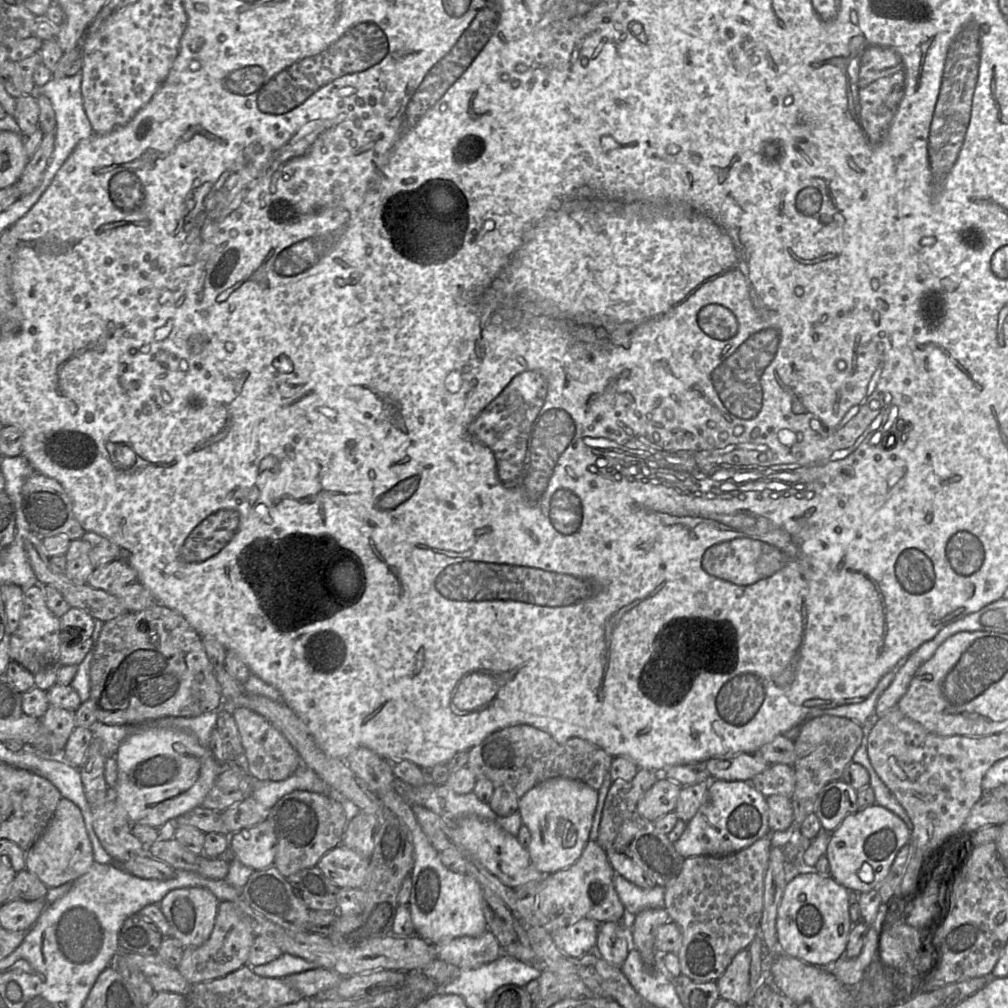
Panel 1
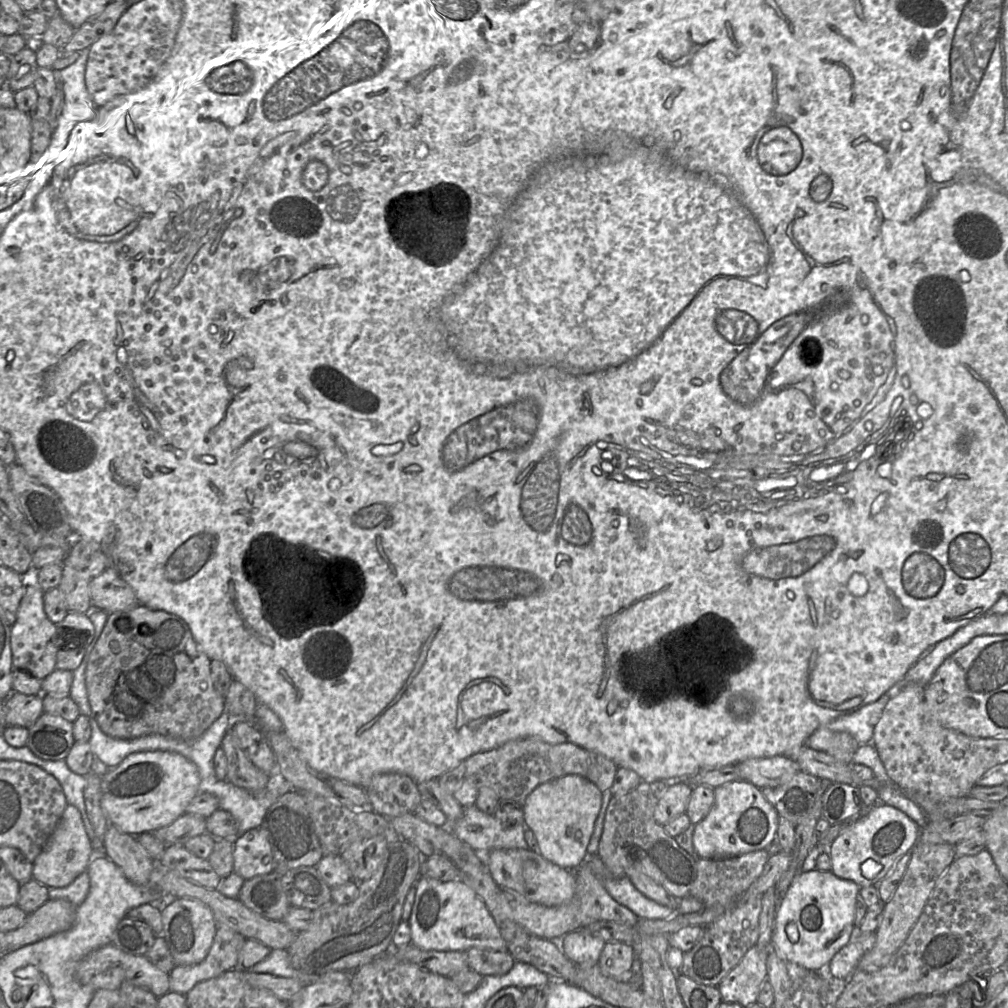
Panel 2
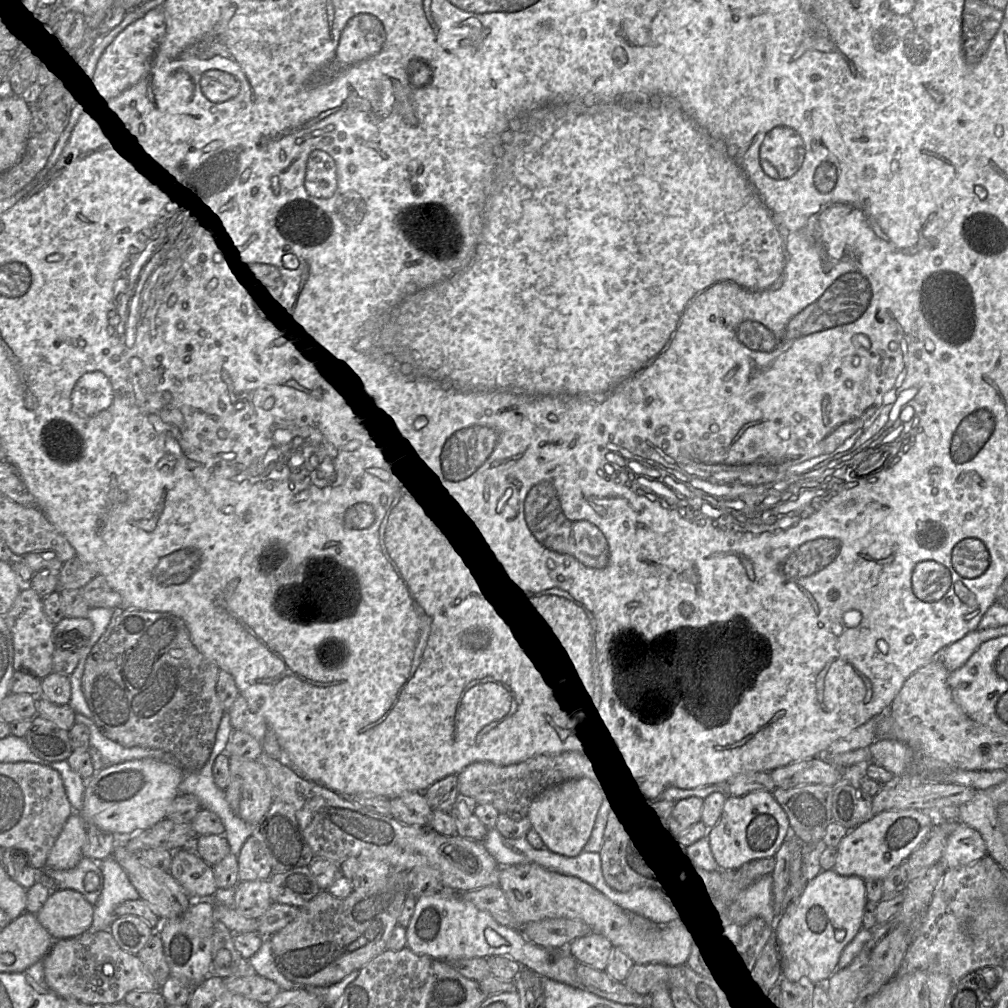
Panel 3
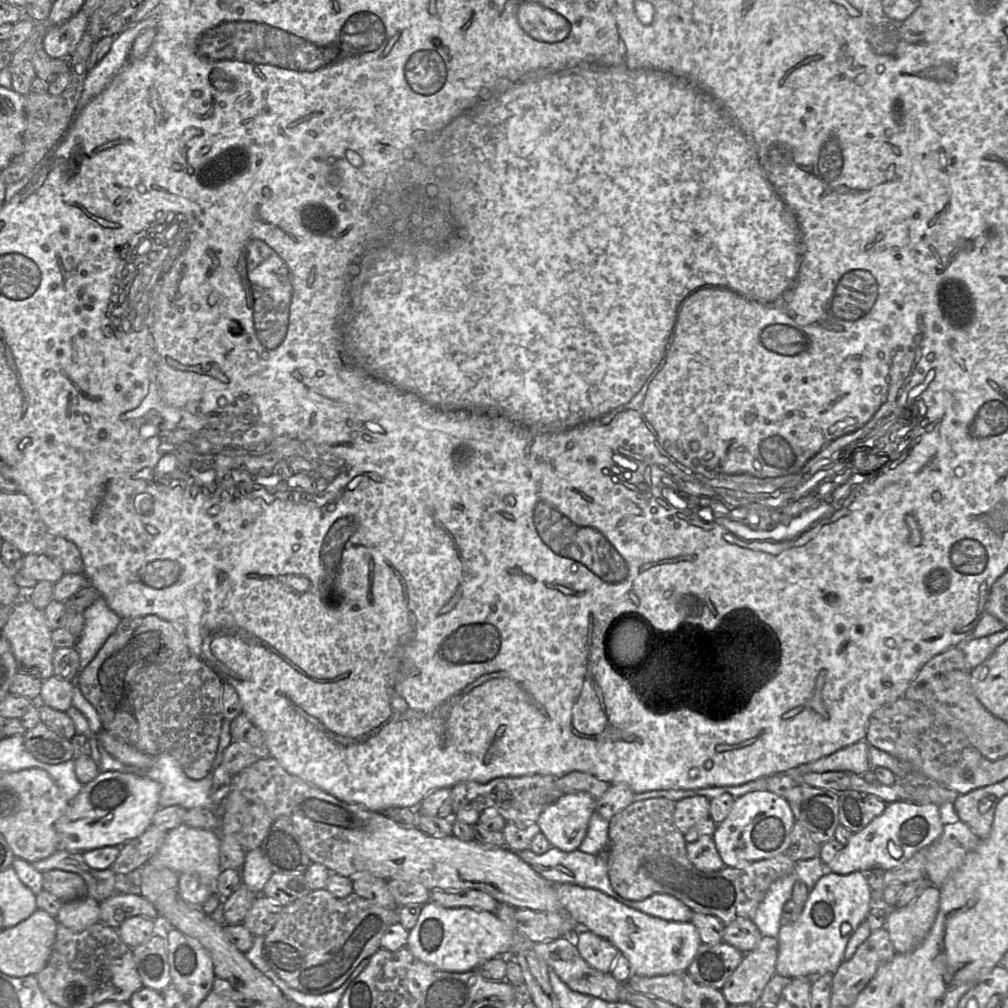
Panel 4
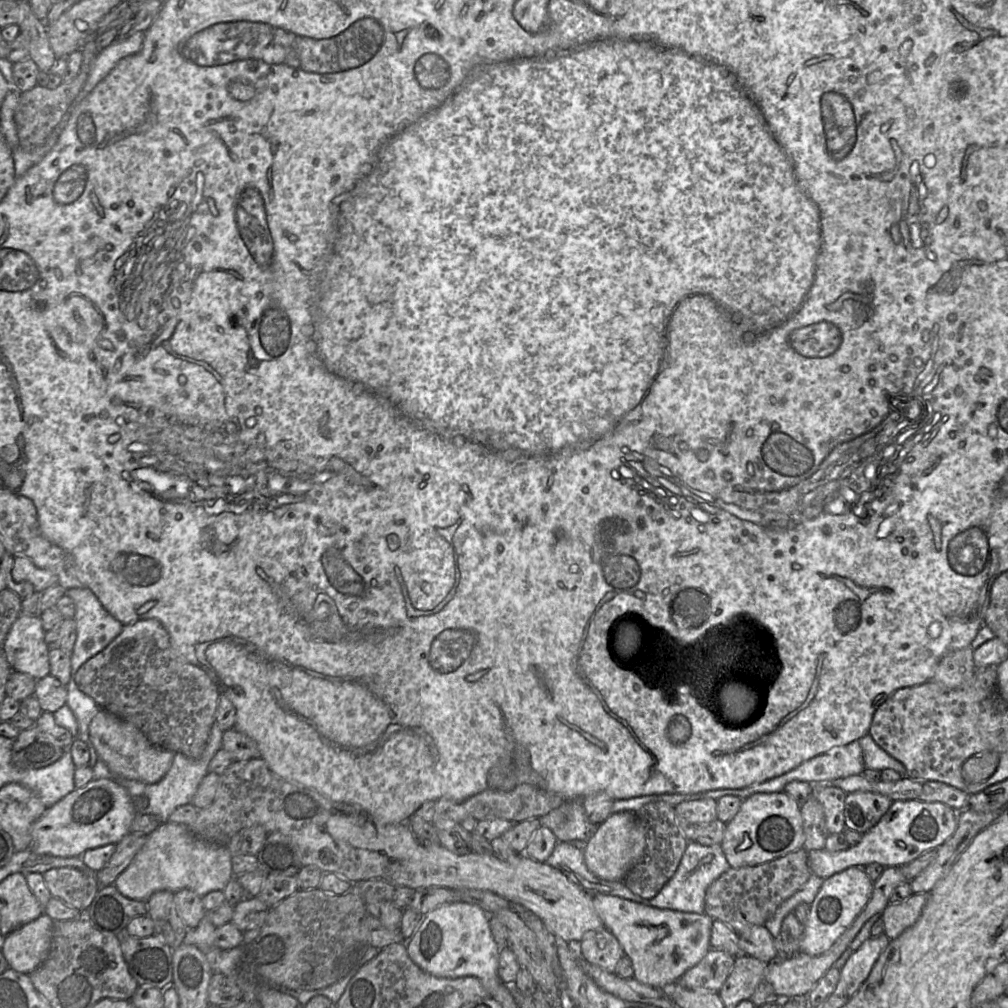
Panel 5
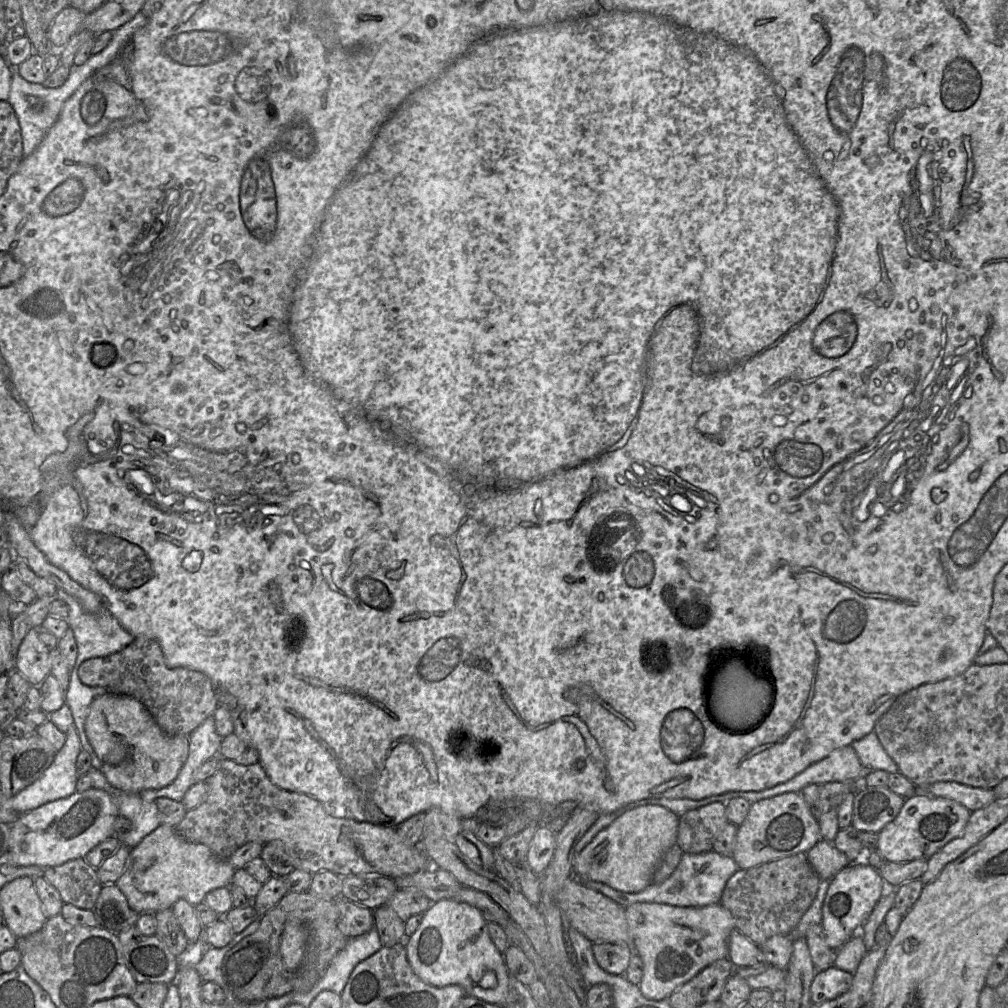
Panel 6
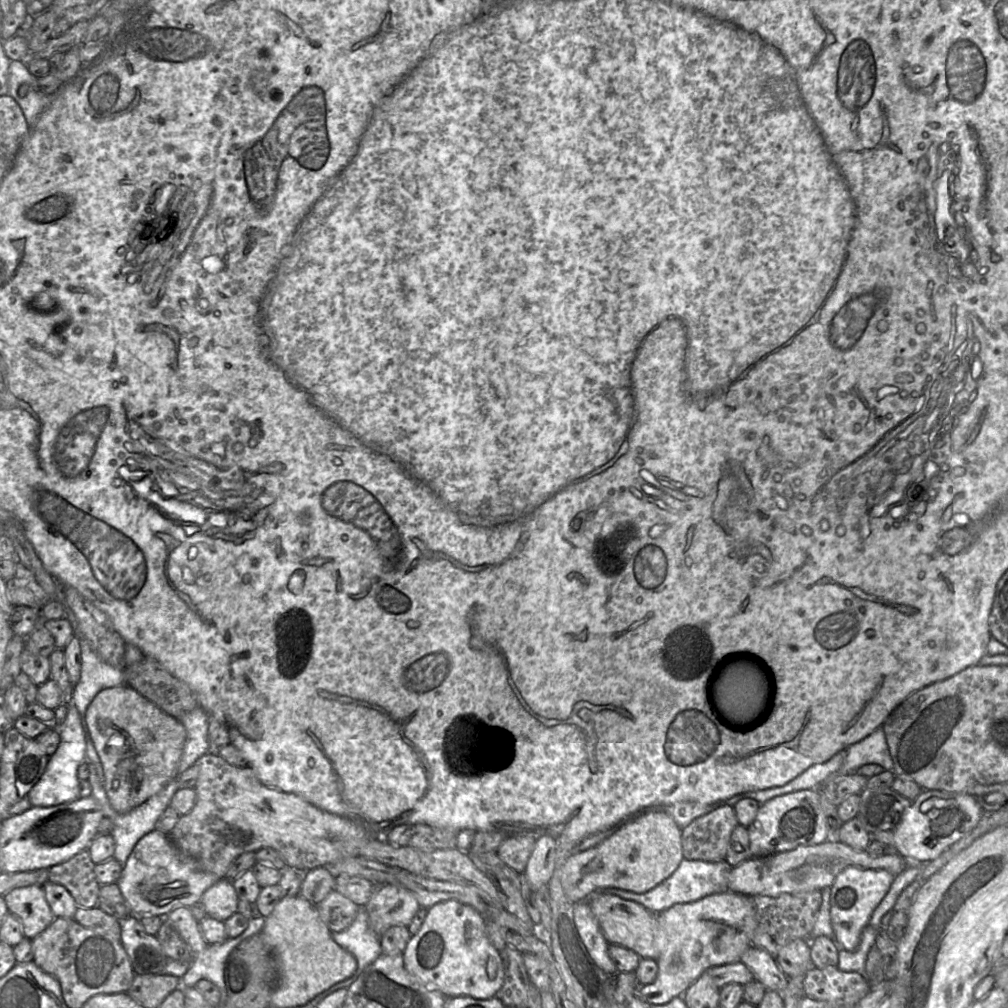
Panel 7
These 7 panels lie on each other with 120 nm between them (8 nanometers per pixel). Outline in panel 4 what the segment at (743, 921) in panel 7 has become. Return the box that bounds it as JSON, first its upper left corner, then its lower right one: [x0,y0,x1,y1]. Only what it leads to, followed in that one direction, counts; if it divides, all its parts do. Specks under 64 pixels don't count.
[555,883,702,977]

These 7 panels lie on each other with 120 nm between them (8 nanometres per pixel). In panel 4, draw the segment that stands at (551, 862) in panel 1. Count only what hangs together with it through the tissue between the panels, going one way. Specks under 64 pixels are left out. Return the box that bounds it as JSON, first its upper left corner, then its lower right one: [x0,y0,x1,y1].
[536,793,596,852]

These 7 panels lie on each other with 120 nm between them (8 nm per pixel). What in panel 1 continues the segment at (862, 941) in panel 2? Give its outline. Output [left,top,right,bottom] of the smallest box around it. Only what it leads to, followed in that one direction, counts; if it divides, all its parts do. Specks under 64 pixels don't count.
[833,910,885,987]

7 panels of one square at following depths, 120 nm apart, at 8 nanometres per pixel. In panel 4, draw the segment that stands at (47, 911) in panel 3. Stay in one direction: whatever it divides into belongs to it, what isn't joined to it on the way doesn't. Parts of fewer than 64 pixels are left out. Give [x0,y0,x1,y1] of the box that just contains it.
[55,896,99,932]

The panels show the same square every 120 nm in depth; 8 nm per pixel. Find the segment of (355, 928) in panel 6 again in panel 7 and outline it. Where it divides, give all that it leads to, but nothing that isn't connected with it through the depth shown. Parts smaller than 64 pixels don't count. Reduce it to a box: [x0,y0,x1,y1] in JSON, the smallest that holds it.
[316,889,361,933]

